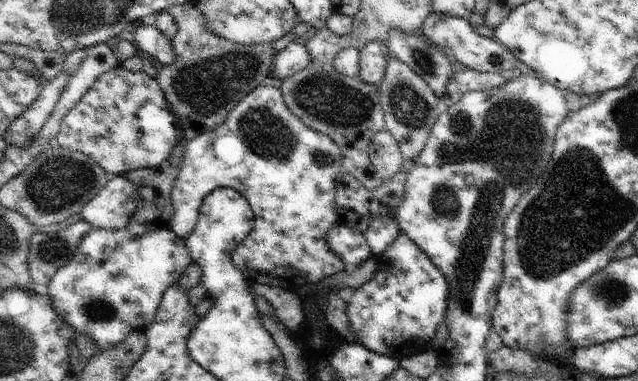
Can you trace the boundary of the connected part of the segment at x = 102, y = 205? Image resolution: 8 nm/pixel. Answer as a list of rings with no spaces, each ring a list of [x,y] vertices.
[[[114,175],[107,184],[81,209],[81,216],[96,229],[123,230],[129,226],[137,206],[137,186],[124,175]]]

